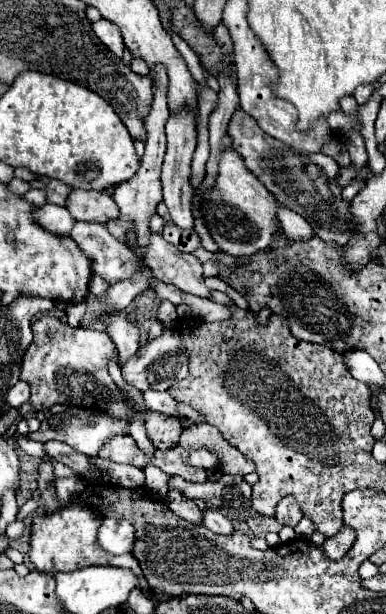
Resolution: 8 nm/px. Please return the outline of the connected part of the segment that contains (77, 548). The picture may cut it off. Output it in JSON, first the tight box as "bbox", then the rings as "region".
{"bbox":[29,501,147,591],"region":[[[69,501],[65,507],[57,509],[51,515],[35,515],[31,525],[31,541],[29,541],[29,559],[31,563],[45,573],[59,573],[59,571],[75,571],[89,565],[115,565],[131,569],[141,583],[141,589],[147,591],[147,581],[143,577],[143,571],[137,563],[137,559],[131,553],[125,555],[111,555],[103,551],[97,543],[97,529],[101,525],[103,517],[91,509],[85,503]]]}

